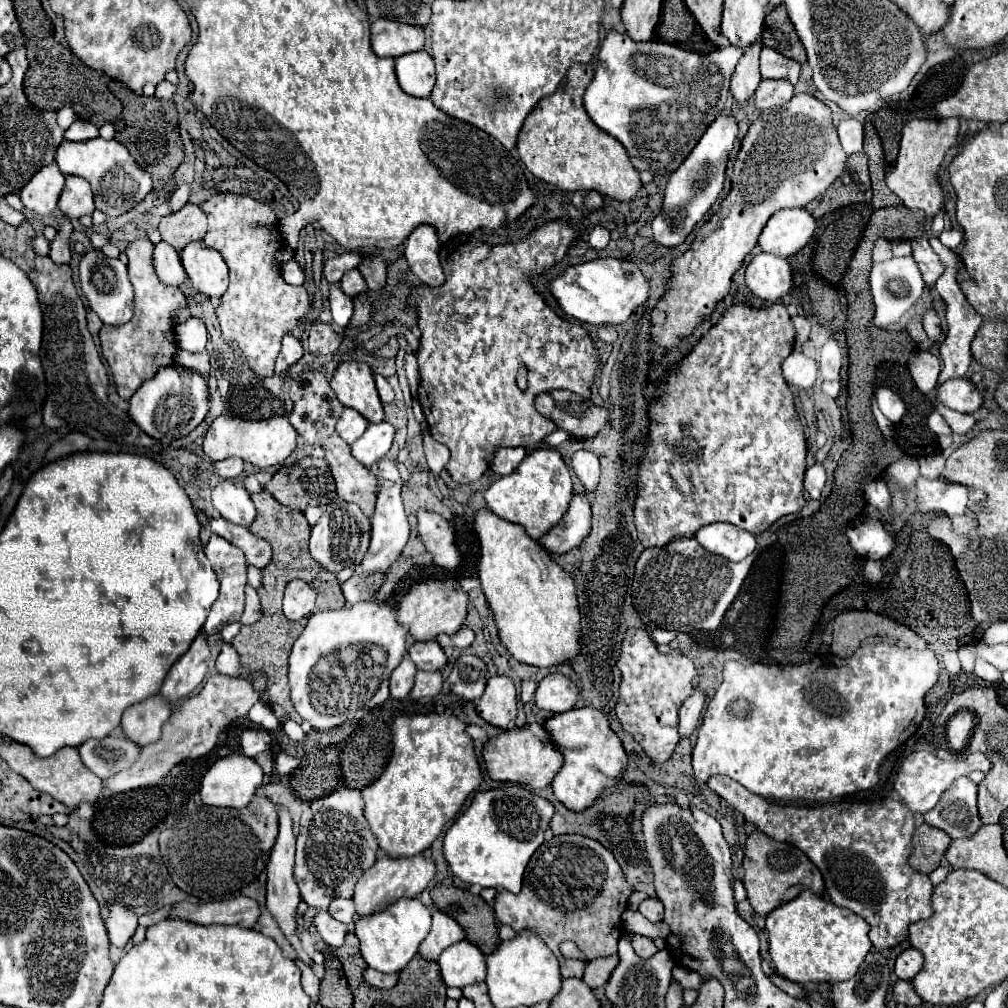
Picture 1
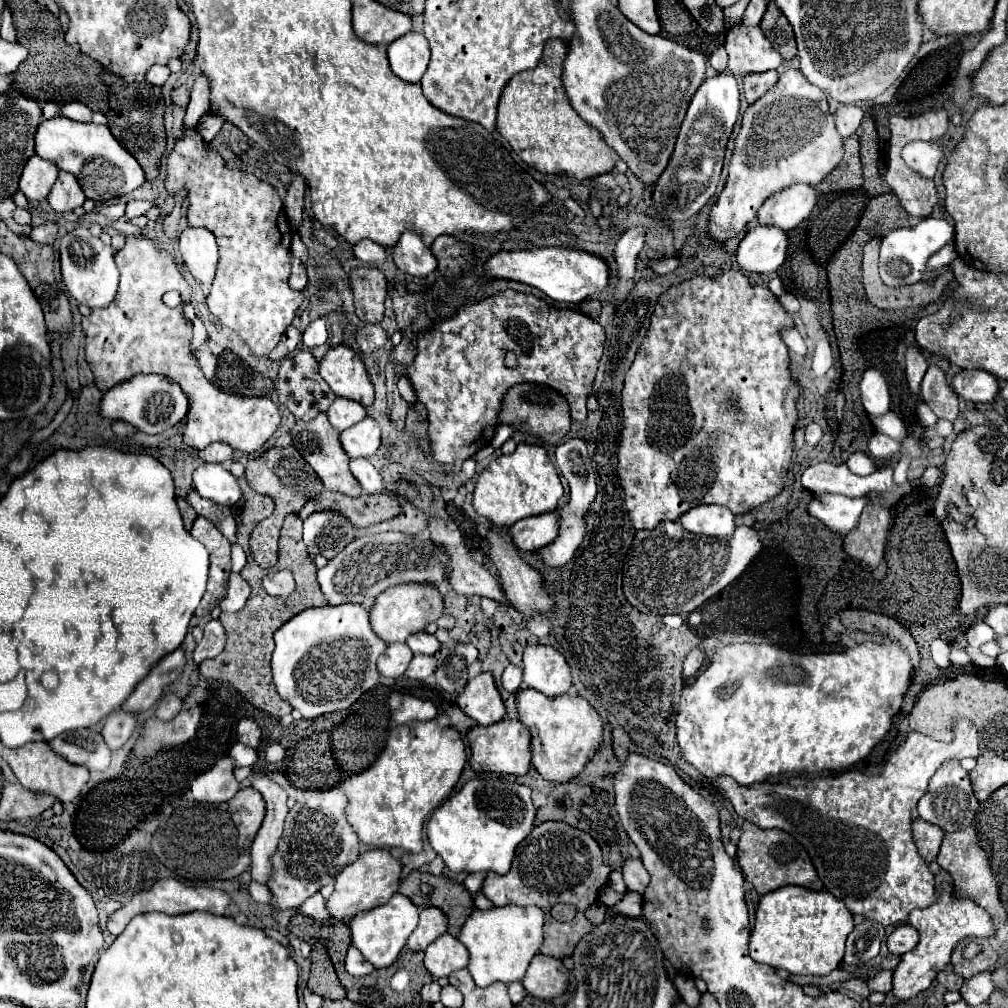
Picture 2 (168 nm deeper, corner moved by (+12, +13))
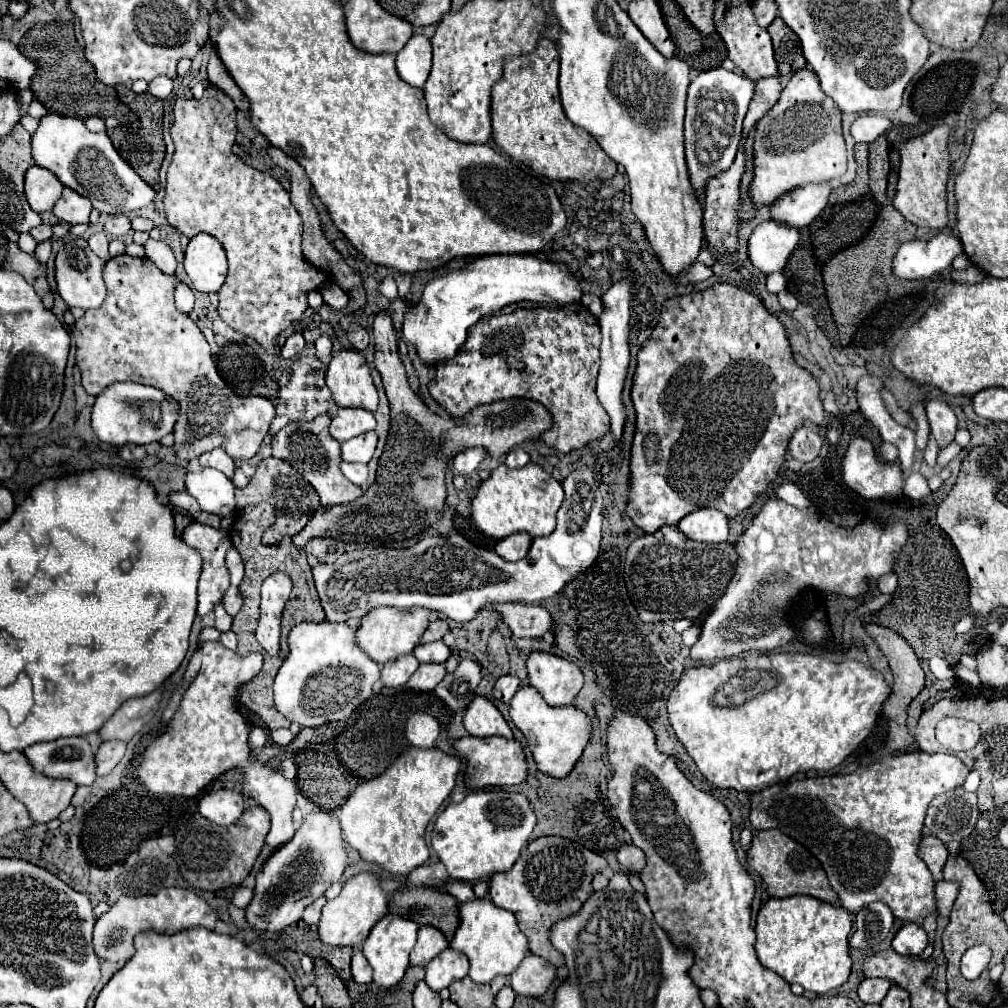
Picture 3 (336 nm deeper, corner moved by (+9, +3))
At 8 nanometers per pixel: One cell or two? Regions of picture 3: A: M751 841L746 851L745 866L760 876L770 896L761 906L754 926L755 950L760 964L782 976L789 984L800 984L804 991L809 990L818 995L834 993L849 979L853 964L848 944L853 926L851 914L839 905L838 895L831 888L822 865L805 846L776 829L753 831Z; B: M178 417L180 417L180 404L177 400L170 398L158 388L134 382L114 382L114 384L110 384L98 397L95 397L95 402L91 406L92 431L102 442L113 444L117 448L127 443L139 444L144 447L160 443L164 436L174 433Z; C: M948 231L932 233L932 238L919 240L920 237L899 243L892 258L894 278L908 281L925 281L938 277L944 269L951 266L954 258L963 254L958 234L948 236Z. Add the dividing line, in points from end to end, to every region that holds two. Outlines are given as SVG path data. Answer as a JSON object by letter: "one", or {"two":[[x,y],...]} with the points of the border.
{"A":{"two":[[770,897],[780,898],[787,895],[807,894],[823,901],[838,903]]},"B":"one","C":"one"}

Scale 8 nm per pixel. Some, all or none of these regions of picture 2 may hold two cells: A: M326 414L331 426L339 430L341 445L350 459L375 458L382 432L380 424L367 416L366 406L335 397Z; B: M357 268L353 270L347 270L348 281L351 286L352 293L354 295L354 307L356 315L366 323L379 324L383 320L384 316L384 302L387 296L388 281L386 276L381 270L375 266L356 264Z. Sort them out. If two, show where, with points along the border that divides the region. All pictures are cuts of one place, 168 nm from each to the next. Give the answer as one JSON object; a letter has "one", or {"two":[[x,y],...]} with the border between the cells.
{"A":{"two":[[367,416],[353,424],[340,432]]},"B":"one"}

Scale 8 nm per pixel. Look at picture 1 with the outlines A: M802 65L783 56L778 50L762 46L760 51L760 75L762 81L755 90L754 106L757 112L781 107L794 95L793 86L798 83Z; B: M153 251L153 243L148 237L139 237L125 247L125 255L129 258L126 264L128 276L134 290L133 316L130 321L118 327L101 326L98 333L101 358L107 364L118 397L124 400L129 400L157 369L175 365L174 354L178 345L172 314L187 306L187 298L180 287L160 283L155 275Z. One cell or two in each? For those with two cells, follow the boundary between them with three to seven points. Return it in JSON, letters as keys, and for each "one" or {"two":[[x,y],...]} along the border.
{"A":{"two":[[762,79],[785,79],[793,85]]},"B":"one"}

